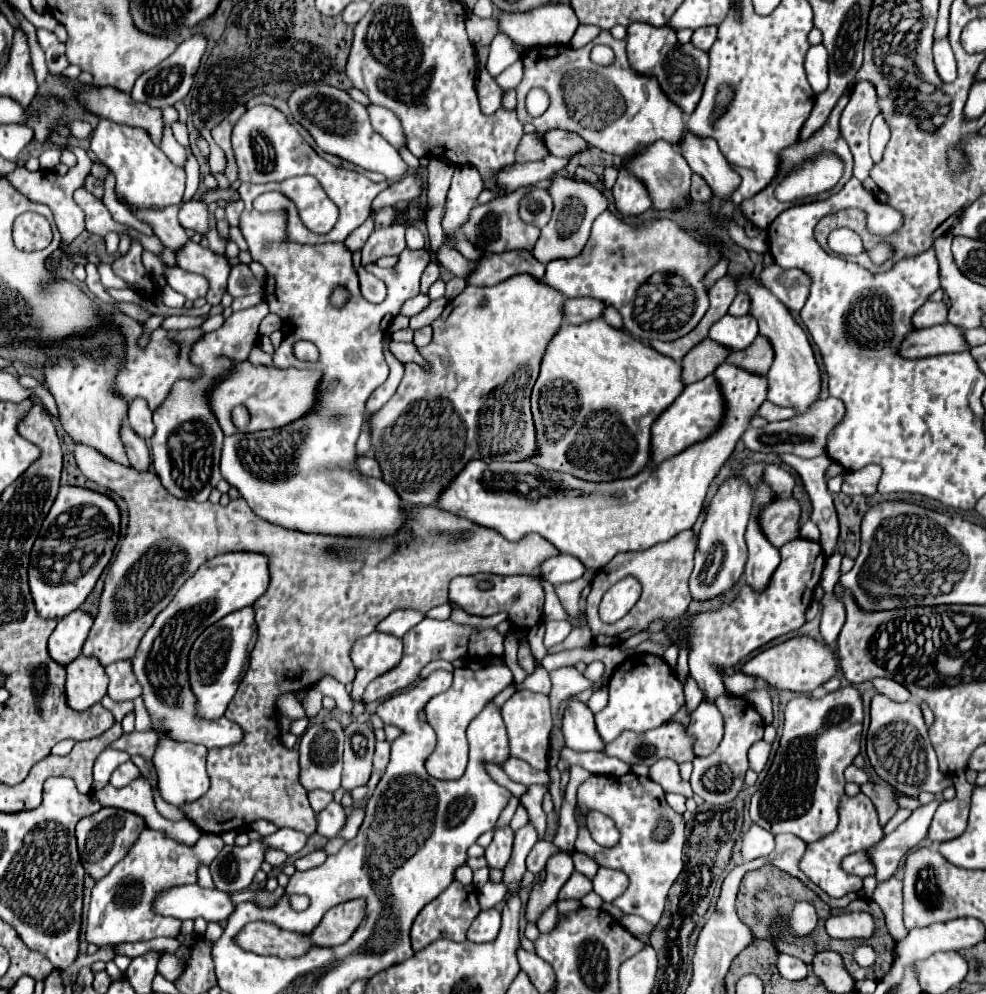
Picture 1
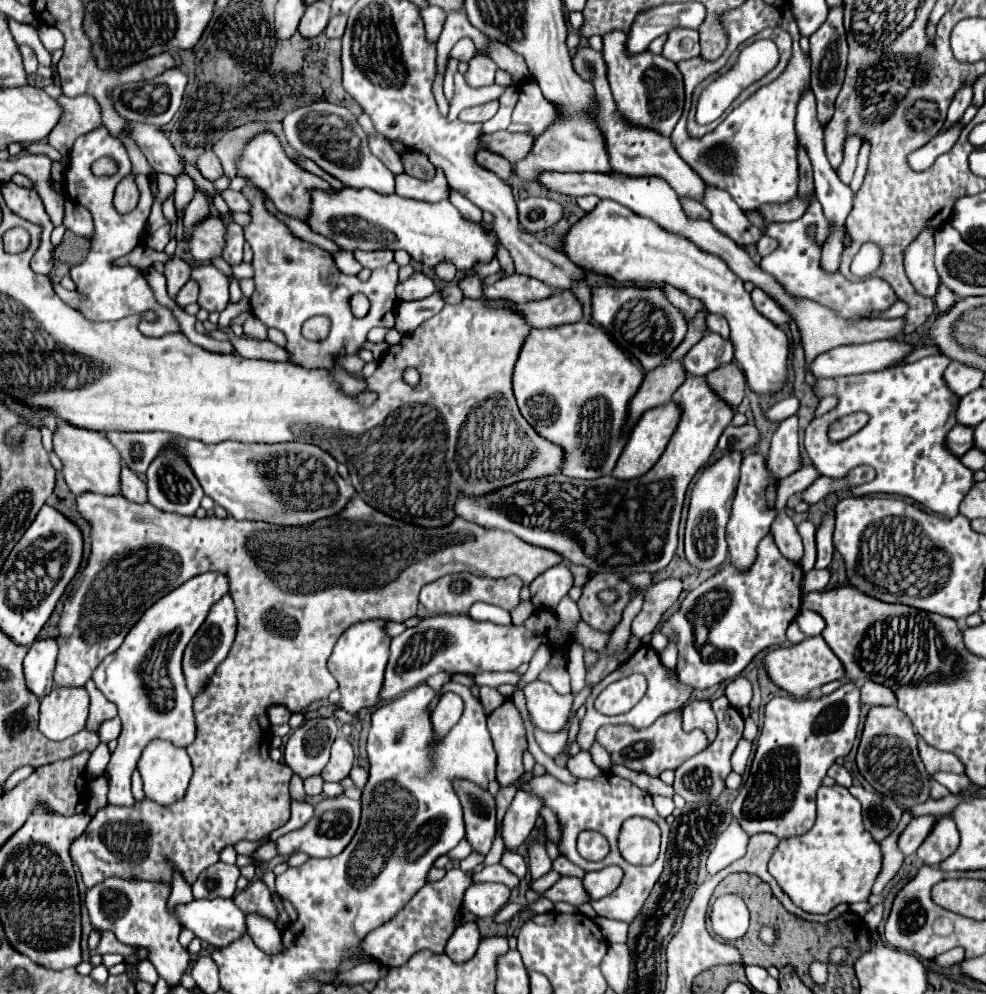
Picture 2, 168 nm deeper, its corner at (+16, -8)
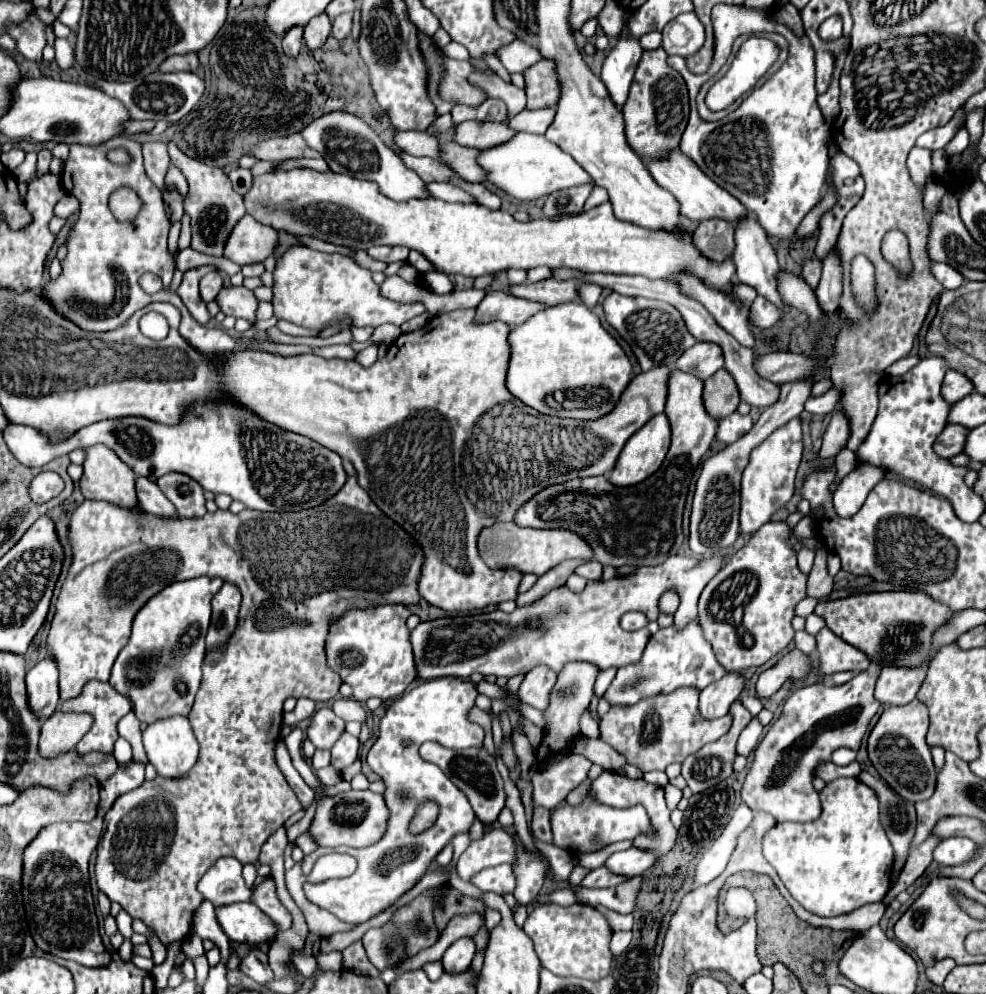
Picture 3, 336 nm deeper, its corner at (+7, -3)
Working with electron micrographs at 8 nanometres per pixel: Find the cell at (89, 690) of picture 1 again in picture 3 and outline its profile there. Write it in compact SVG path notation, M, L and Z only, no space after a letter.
M55 711L53 717L49 717L41 725L39 755L45 759L53 759L61 753L75 749L75 745L87 733L91 723L93 723L93 719L85 717L85 713L75 715L75 713Z

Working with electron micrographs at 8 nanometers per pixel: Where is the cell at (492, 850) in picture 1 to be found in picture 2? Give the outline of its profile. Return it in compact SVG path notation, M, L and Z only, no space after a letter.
M456 782L456 790L464 808L466 840L472 850L486 856L496 838L496 808L490 792L472 786L470 782Z

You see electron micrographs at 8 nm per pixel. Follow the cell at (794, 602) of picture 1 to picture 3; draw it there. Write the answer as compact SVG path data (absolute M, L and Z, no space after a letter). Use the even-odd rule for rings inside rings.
M779 521L765 523L751 541L723 565L699 597L699 621L725 671L759 667L791 643L795 635L791 619L795 605L807 597L805 583L807 577L799 571L795 553L785 545L785 525ZM715 607L717 611L721 609L723 619L711 615Z

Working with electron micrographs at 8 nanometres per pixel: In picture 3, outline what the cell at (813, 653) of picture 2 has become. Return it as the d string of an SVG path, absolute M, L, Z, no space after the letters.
M823 627L817 633L817 651L821 661L821 675L831 675L837 671L865 671L869 667L869 657L857 647L845 643L841 637Z

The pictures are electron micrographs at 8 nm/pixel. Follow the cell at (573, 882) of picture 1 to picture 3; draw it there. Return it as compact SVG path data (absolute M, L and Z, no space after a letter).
M599 867L599 869L591 871L591 873L583 879L581 885L583 885L583 887L591 887L591 889L595 889L595 887L615 887L615 885L619 885L621 881L629 881L629 879L633 879L633 877L617 875L617 873L609 871L607 867Z

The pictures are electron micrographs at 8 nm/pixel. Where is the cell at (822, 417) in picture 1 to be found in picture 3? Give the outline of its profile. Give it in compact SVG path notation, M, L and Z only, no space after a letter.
M735 411L729 417L725 417L725 419L719 421L715 437L717 437L717 441L729 445L729 443L735 443L739 437L743 437L751 427L753 427L751 417L749 415L739 415Z

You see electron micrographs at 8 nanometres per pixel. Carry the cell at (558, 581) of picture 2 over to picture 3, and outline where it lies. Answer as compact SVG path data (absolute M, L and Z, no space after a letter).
M591 559L591 561L581 563L581 565L577 567L577 575L587 577L587 579L595 579L595 581L599 581L599 579L601 579L601 575L603 575L603 565L601 565L599 561Z

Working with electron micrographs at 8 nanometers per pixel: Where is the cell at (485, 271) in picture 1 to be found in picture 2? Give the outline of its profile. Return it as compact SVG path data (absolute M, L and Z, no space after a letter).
M514 272L512 276L504 276L502 280L498 280L494 284L482 282L482 294L484 294L484 298L490 298L490 300L508 298L512 302L524 304L524 302L532 302L532 300L544 300L544 298L552 296L554 290L532 276Z

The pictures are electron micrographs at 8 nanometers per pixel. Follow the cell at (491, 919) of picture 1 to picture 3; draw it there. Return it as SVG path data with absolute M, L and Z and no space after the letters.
M463 937L457 939L441 957L441 965L445 973L463 973L469 969L471 961L475 957L475 949L473 949L473 939L471 937Z

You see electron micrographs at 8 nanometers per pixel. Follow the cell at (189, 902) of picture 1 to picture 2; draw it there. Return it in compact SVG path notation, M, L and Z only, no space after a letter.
M228 898L178 904L172 910L172 918L176 918L182 928L192 930L200 940L216 948L228 946L232 938L246 932L244 912Z

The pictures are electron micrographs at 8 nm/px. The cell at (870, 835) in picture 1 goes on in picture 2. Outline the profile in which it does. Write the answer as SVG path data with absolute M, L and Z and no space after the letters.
M842 786L818 790L818 818L808 834L782 840L768 864L770 874L804 912L824 914L846 902L864 902L880 872L880 848L862 826L860 802Z

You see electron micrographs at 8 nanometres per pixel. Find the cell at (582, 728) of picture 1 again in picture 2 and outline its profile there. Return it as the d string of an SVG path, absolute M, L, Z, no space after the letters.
M534 680L524 686L528 712L534 718L534 724L544 732L560 732L570 716L574 696L558 694L548 682Z

